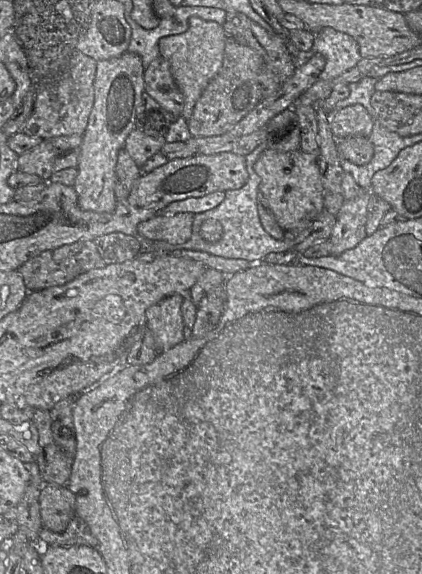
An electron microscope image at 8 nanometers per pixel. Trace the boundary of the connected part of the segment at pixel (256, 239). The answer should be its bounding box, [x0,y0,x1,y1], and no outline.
[143,142,293,263]

